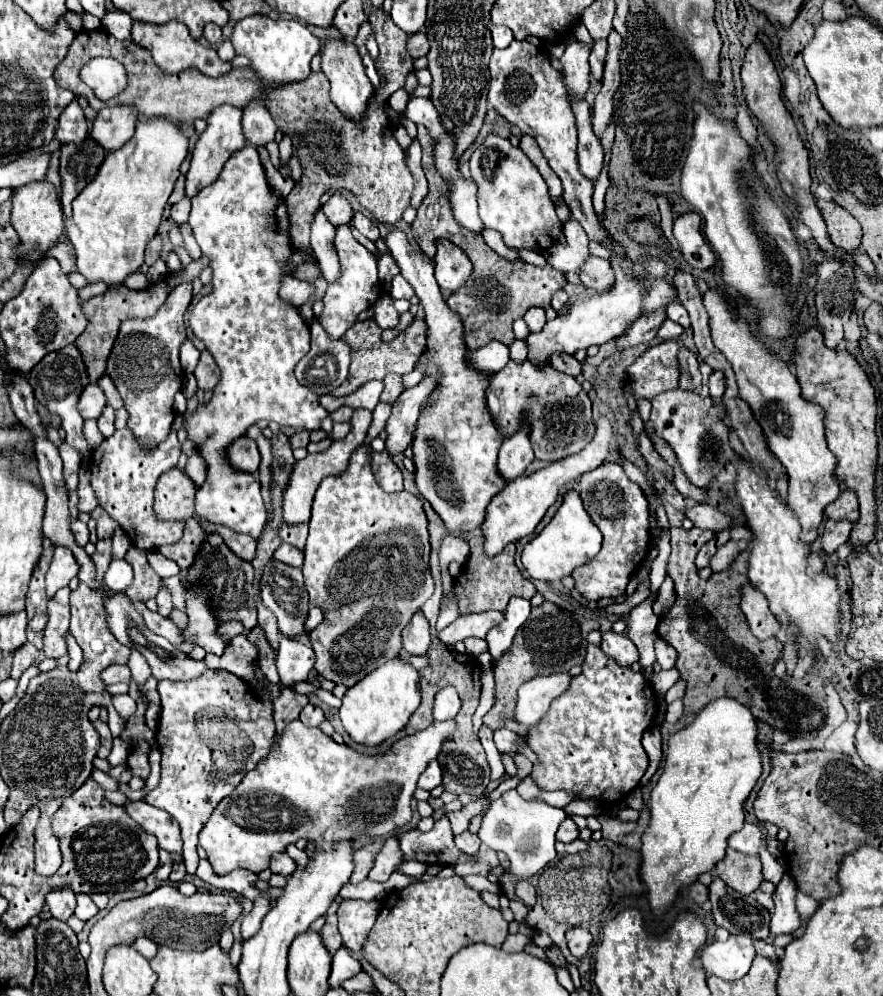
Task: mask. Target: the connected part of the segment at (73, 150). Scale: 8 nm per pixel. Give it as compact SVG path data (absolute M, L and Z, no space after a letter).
M86 138L82 144L62 144L60 158L60 176L62 176L62 210L64 216L72 216L72 200L90 184L104 162L106 152L94 144L92 138Z

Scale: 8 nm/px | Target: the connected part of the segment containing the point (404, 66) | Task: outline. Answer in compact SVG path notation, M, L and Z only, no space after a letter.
M372 8L370 24L374 28L376 42L380 46L378 64L384 70L386 86L378 88L372 96L366 124L354 124L332 104L328 92L330 82L324 72L314 72L306 80L286 84L278 90L266 92L264 104L268 106L274 122L290 134L294 148L300 156L304 176L294 184L294 190L286 196L286 204L292 218L292 242L296 248L310 246L310 224L314 220L314 200L320 200L330 188L350 190L356 200L374 214L378 222L394 224L402 218L404 210L410 206L410 196L414 192L414 176L408 168L406 152L394 138L394 126L382 110L382 102L390 94L404 86L406 74L412 70L412 58L406 52L406 34L396 28L396 24L386 18L382 8Z

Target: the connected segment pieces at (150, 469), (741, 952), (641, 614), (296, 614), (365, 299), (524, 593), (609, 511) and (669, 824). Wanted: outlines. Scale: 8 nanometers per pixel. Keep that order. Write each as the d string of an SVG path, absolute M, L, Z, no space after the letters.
M130 428L116 430L94 450L92 488L100 500L100 506L122 526L130 542L142 550L156 550L182 538L182 526L178 522L162 522L158 520L158 516L154 516L156 480L168 468L174 468L174 464L178 464L180 452L182 450L176 438L176 430L172 430L162 444L154 448L144 448L142 444L138 444Z
M730 936L728 940L712 942L702 950L700 962L708 974L724 980L742 978L754 960L754 942L750 936Z
M646 598L642 604L638 604L630 612L628 636L640 648L640 664L642 664L642 674L646 678L652 676L652 664L656 660L656 654L654 654L656 624L658 624L658 616L652 612L652 600L650 598Z
M270 558L262 570L262 578L260 578L260 596L262 596L262 604L266 604L266 608L270 608L278 620L278 628L284 636L294 638L298 634L304 634L304 620L308 616L308 590L302 578L302 570L294 568L290 564L282 564L280 560Z
M346 224L336 228L334 246L342 262L342 278L328 286L324 294L324 312L318 320L332 338L340 338L348 328L352 328L358 322L358 314L372 308L374 302L380 298L380 280L378 280L374 254L352 236Z
M476 532L468 540L470 544L470 558L464 564L462 574L454 580L454 594L458 598L458 608L462 614L476 614L476 612L488 612L488 610L504 610L508 600L512 596L522 596L522 598L532 598L536 594L536 588L530 580L526 580L518 566L514 564L514 554L516 546L508 544L498 556L486 556L484 552L484 540Z
M606 462L580 478L580 498L590 518L604 536L602 550L588 560L584 566L576 568L572 578L576 580L576 590L586 600L600 600L608 596L624 594L630 576L642 568L650 552L650 512L648 500L642 488L628 480L624 468L614 462Z
M728 696L710 700L694 720L674 732L664 754L664 774L650 794L650 826L642 836L642 880L648 886L648 902L654 914L672 906L680 886L696 882L696 876L714 868L724 858L726 840L744 824L744 802L762 774L760 750L756 746L758 722L750 708Z

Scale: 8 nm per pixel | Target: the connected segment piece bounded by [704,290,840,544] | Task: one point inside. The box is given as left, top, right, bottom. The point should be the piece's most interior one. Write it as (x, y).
(794, 429)

